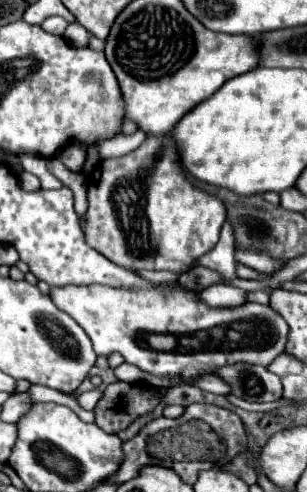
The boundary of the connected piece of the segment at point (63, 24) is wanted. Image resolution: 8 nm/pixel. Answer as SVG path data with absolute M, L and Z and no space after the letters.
M50 16L50 18L46 18L46 20L42 22L42 26L44 26L44 30L62 36L64 30L68 28L68 22L66 22L64 18L60 18L60 16Z

